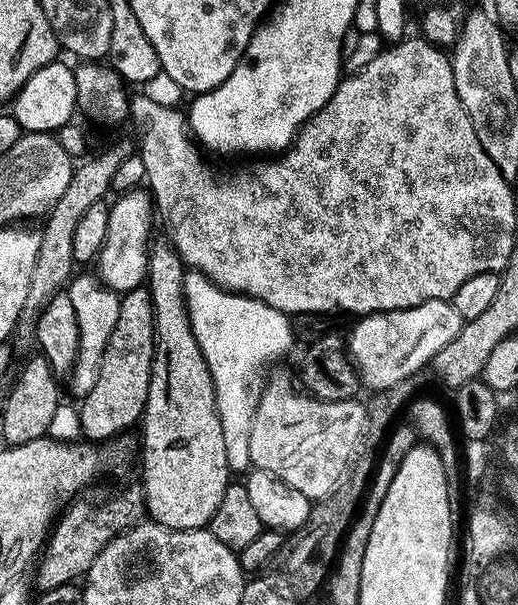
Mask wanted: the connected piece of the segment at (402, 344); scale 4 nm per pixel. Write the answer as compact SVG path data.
M432 301L407 311L388 311L381 315L363 318L362 323L348 339L348 354L361 382L377 393L392 389L406 379L414 379L417 371L431 366L435 357L447 345L460 337L464 320L456 313L453 302Z

